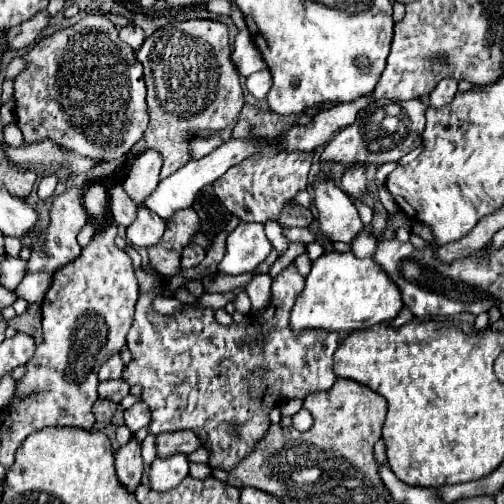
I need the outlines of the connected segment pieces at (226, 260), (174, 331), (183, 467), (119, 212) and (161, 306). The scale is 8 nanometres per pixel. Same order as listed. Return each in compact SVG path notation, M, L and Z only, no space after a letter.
M240 222L226 238L226 252L218 264L218 274L238 276L256 270L270 250L272 244L264 234L262 224Z
M290 264L272 282L272 298L268 306L250 316L244 324L232 324L228 328L216 322L212 308L184 306L184 310L176 316L162 316L150 308L150 300L156 294L140 296L134 324L128 332L132 362L124 368L122 378L128 380L128 384L142 386L142 400L152 412L152 434L192 430L210 450L210 466L228 470L240 462L264 436L270 426L268 412L278 400L304 398L308 392L328 390L336 380L332 358L340 344L340 334L308 332L308 336L292 336L292 332L288 332L288 316L300 288L304 288L304 276L300 276Z
M172 454L168 458L156 456L154 462L148 466L148 480L150 488L158 492L166 492L176 488L180 480L188 476L188 458L186 454Z
M114 186L110 190L110 212L116 224L128 228L136 220L136 210L136 204L128 200L128 194L122 190L122 186Z
M158 296L156 300L154 300L156 304L152 306L156 312L162 312L162 314L176 314L180 308L182 308L182 302L174 296L174 298L162 298L162 296Z

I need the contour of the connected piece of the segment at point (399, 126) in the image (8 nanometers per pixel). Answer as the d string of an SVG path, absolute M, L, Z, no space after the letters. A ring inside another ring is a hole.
M374 100L366 108L362 108L356 116L356 120L342 128L326 146L322 152L324 160L336 160L342 164L354 164L354 162L366 162L366 164L386 164L386 162L398 162L402 156L412 152L416 144L422 140L424 132L424 112L426 106L418 100Z

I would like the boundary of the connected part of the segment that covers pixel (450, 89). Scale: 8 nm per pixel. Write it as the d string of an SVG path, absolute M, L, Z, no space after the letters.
M442 80L440 84L436 84L436 88L430 92L430 106L432 108L440 108L440 106L446 106L452 102L454 94L458 90L458 82L456 80Z

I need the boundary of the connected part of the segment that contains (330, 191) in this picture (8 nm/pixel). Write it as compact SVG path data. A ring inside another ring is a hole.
M320 180L314 190L322 240L352 244L352 240L364 230L354 202L332 180Z

